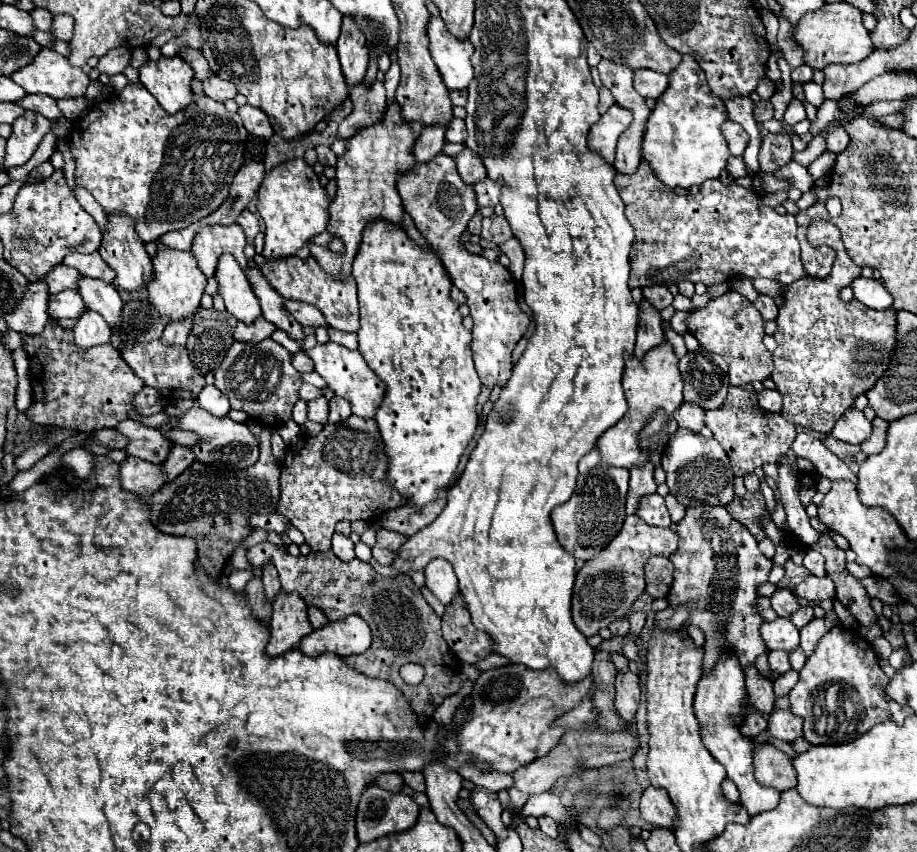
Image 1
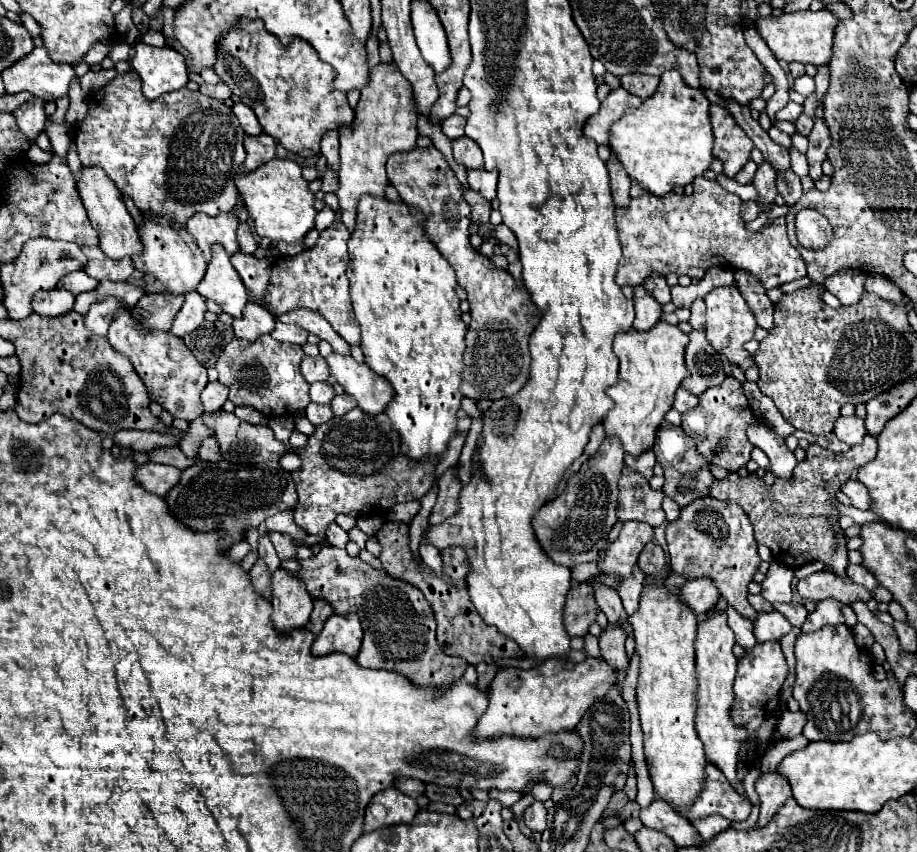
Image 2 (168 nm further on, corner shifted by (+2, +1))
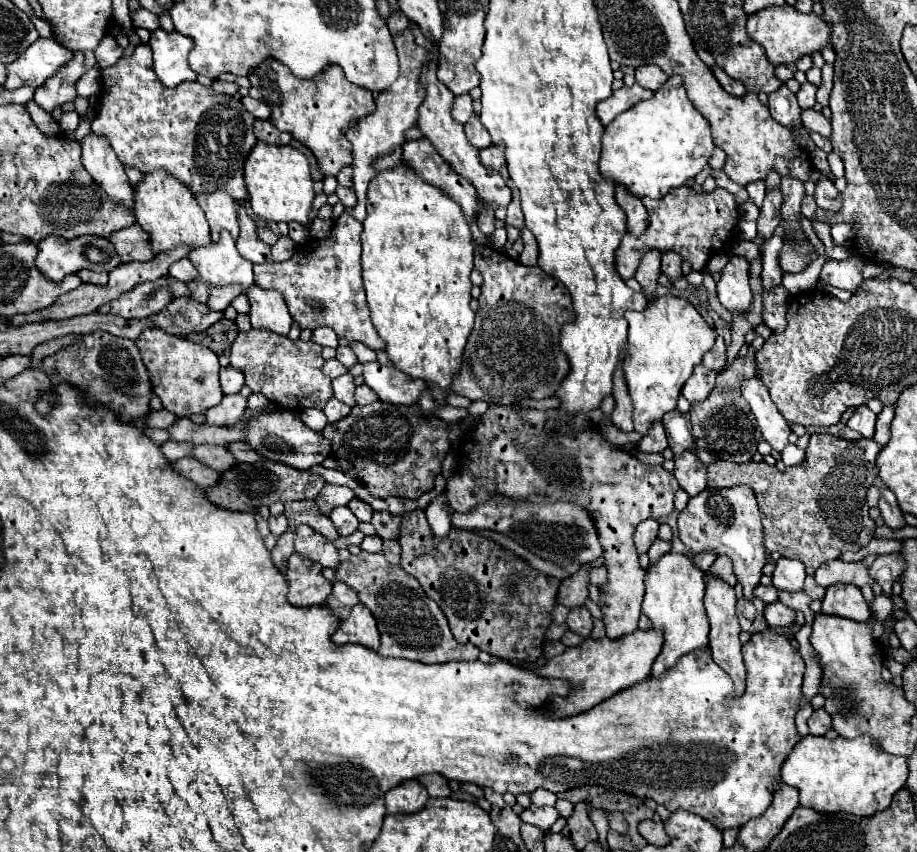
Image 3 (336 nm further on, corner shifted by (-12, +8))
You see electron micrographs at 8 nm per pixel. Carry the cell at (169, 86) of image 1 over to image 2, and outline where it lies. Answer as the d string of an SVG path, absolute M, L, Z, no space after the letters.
M138 41L130 59L132 69L142 79L142 93L154 101L164 93L182 89L188 83L188 71L184 57L170 47L152 47Z

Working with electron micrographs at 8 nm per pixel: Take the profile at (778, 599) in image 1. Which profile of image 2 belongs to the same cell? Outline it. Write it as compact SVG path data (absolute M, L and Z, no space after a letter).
M772 561L766 579L762 581L762 597L770 603L792 601L792 577L794 577L792 567Z

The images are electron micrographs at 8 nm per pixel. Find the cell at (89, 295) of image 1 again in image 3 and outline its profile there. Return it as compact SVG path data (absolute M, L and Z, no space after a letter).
M156 328L144 330L142 336L138 336L136 346L138 346L144 366L150 374L152 388L158 394L158 398L162 400L166 410L170 410L178 418L184 418L184 416L190 416L196 412L206 412L208 408L220 404L220 400L224 396L220 382L218 382L220 364L218 364L218 356L214 352L210 352L206 346L188 342L174 334L160 332Z

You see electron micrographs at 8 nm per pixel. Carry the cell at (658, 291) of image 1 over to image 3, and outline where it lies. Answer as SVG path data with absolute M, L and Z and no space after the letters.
M662 252L662 272L664 272L670 280L682 276L680 264L682 264L682 258L680 258L676 252Z

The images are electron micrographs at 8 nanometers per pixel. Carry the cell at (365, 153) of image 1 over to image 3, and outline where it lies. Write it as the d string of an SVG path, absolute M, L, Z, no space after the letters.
M406 28L404 32L398 32L394 34L394 44L396 44L396 50L398 50L398 58L400 58L400 76L398 80L390 86L388 92L380 92L378 98L376 98L376 110L372 114L368 114L366 118L362 118L358 124L354 124L350 130L348 130L348 140L352 144L352 168L354 168L354 192L358 196L358 206L356 208L350 208L348 214L354 216L356 220L364 220L366 216L366 188L368 188L368 182L378 174L378 170L372 166L372 162L382 156L382 154L388 154L392 148L396 146L402 146L404 144L404 132L412 126L416 126L416 120L418 120L418 106L422 104L422 98L426 96L424 94L424 88L420 84L420 74L422 74L422 68L426 66L426 62L430 60L424 60L428 58L430 54L438 54L438 46L434 40L432 42L432 48L426 50L422 46L418 46L414 42L414 34L410 28Z

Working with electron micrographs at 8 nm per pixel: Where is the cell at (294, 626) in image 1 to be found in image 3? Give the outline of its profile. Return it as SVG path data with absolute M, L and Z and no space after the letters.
M292 554L286 572L290 590L288 602L292 606L320 606L332 592L332 582L322 576L322 566L300 554Z

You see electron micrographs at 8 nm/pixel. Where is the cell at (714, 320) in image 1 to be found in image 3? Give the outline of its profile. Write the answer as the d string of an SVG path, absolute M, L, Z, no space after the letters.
M732 256L730 262L720 272L720 282L716 284L720 304L730 312L746 312L752 302L752 290L748 284L748 260Z

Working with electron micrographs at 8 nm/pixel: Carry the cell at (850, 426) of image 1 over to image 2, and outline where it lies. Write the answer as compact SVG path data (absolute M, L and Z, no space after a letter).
M852 415L852 417L838 417L836 425L834 425L834 435L848 443L848 445L858 445L862 443L864 435L866 435L866 425L864 419Z

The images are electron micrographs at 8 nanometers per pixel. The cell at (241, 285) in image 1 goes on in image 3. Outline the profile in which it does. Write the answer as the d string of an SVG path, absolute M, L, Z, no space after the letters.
M226 230L220 232L218 242L208 244L208 248L192 250L188 258L198 270L200 278L210 286L240 284L244 290L248 290L254 284L252 262L238 254L232 236Z

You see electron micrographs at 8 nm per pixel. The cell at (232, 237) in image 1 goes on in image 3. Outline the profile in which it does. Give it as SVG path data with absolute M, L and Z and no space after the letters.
M212 192L206 196L196 196L198 204L202 206L208 224L210 224L210 238L218 242L220 230L228 230L232 238L238 238L238 202L230 200L226 192Z

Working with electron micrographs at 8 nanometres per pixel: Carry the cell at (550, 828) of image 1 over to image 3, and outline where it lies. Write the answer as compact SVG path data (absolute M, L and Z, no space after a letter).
M530 806L526 808L522 814L520 814L520 820L526 822L526 824L532 824L536 828L540 828L542 832L548 832L550 826L560 818L558 810L556 808L548 808L548 806Z

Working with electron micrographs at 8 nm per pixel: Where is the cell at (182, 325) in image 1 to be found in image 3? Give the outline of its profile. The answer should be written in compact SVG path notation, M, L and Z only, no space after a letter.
M228 284L224 288L210 288L210 300L208 306L212 310L224 310L226 306L230 306L230 302L242 294L242 288L238 288L236 284Z

